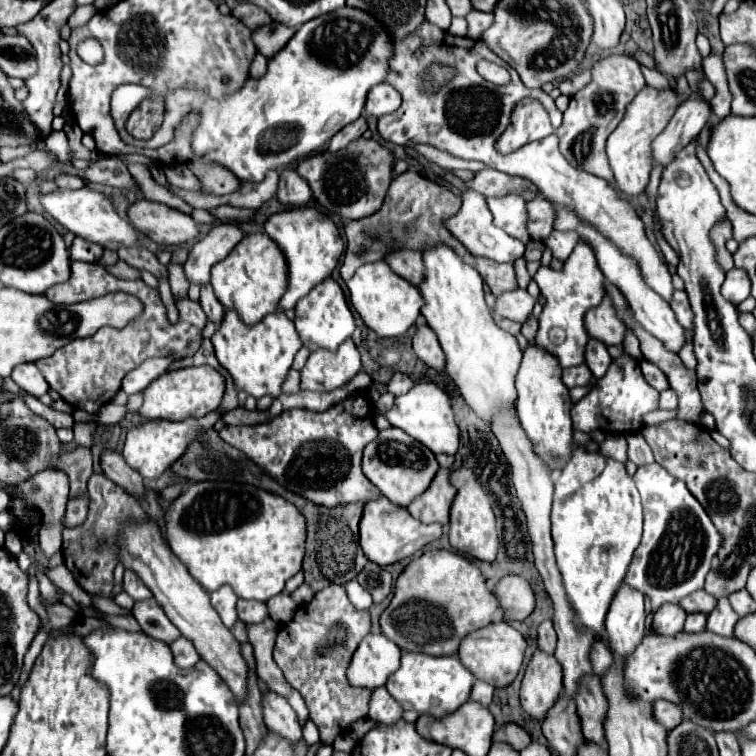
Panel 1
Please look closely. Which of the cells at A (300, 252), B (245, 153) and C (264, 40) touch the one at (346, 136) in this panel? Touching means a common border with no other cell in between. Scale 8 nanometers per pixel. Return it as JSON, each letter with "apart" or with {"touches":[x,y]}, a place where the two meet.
{"A":"apart","B":{"touches":[341,129]},"C":"apart"}

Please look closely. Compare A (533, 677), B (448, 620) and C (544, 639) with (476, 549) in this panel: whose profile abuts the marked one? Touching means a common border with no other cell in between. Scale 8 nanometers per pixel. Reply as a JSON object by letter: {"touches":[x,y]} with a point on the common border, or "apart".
{"A":"apart","B":{"touches":[463,553]},"C":"apart"}

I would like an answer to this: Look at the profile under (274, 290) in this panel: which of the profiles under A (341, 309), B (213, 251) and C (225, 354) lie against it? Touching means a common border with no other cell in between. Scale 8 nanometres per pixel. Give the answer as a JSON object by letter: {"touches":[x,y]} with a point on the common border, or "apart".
{"A":"apart","B":{"touches":[222,258]},"C":{"touches":[244,322]}}

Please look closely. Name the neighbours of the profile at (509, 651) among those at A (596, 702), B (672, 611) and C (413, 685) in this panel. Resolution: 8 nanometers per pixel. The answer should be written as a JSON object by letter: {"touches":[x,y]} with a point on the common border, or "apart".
{"A":"apart","B":"apart","C":{"touches":[465,667]}}

